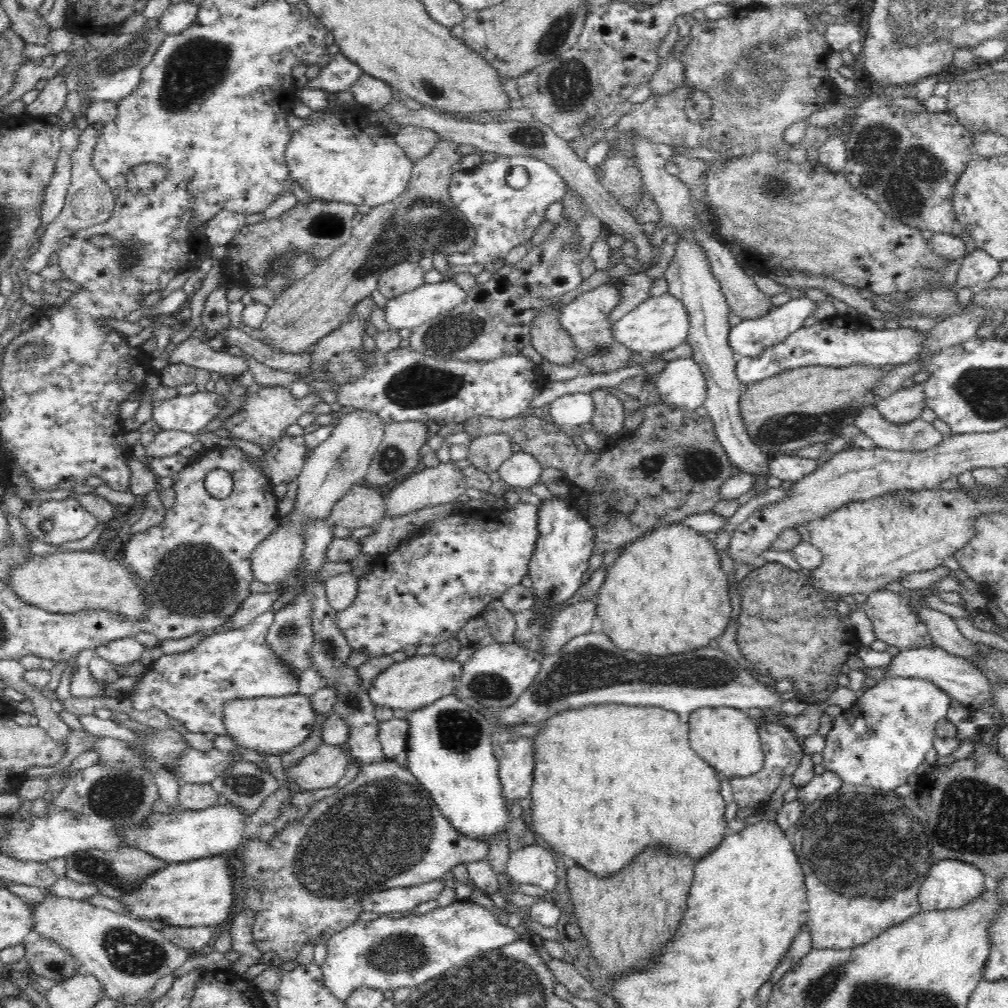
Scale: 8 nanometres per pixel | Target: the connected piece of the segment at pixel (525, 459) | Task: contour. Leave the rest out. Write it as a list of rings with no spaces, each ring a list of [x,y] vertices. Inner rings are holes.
[[[519,451],[512,453],[512,456],[502,463],[494,477],[502,479],[510,486],[528,490],[537,484],[542,469],[543,466],[531,454]]]

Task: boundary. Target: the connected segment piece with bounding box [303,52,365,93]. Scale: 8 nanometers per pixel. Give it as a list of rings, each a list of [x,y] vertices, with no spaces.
[[[339,52],[319,70],[315,78],[308,79],[303,88],[322,89],[330,93],[342,92],[349,90],[364,73],[357,63],[348,60]]]

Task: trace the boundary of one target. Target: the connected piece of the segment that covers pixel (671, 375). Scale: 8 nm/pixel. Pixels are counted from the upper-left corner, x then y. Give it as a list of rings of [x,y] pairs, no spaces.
[[[694,359],[668,361],[665,368],[651,378],[660,401],[686,411],[696,411],[707,397],[707,383]]]

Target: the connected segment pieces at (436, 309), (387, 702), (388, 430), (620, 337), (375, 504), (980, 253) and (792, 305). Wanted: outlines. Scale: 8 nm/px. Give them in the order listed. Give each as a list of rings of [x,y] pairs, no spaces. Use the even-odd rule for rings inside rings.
[[[455,280],[424,284],[410,292],[388,300],[385,319],[393,330],[420,326],[464,304],[468,293]]]
[[[432,653],[428,656],[414,655],[406,658],[404,662],[394,663],[373,681],[368,690],[369,697],[374,705],[392,710],[402,708],[407,712],[432,704],[437,698],[453,694],[460,683],[463,666],[452,661]]]
[[[420,421],[390,422],[384,424],[384,436],[376,454],[369,466],[368,474],[362,482],[368,482],[372,486],[382,486],[391,481],[403,480],[413,474],[420,462],[421,448],[427,442],[428,427]]]
[[[667,292],[644,300],[634,310],[619,318],[611,326],[611,331],[618,342],[631,348],[634,353],[661,353],[685,342],[689,324],[689,314],[683,302]]]
[[[362,483],[352,486],[334,506],[329,519],[334,526],[366,528],[386,517],[386,499]]]
[[[980,247],[964,256],[960,264],[957,282],[950,288],[956,292],[962,288],[979,289],[1001,273],[1000,261]]]
[[[804,296],[799,299],[790,299],[784,305],[772,309],[765,317],[743,320],[735,326],[731,326],[728,333],[729,345],[732,350],[740,356],[758,356],[771,346],[780,344],[793,332],[802,327],[802,322],[809,316],[815,308],[812,299]]]

